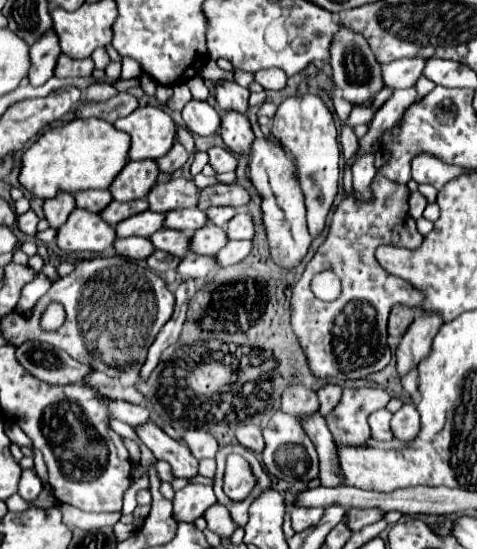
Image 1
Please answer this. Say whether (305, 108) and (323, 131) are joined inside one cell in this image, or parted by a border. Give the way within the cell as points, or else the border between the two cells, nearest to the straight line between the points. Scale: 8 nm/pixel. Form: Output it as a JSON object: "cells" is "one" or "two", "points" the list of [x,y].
{"cells":"one","points":[[316,122],[324,127]]}

